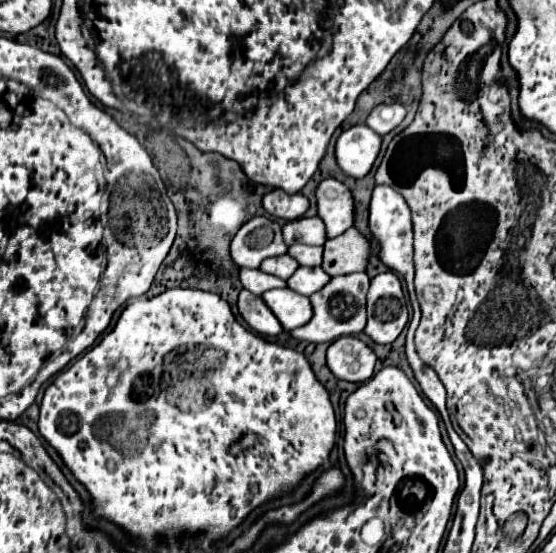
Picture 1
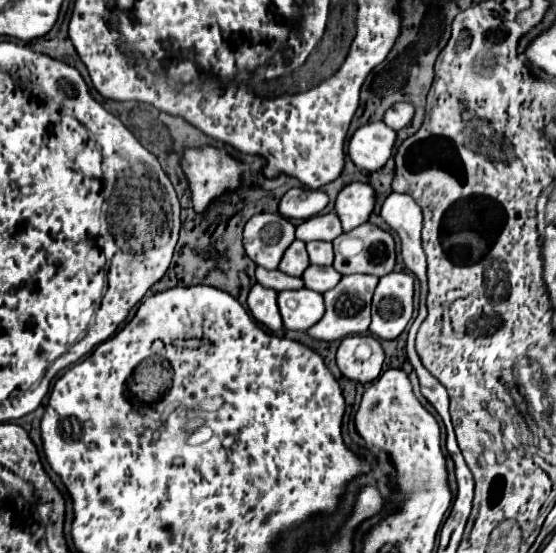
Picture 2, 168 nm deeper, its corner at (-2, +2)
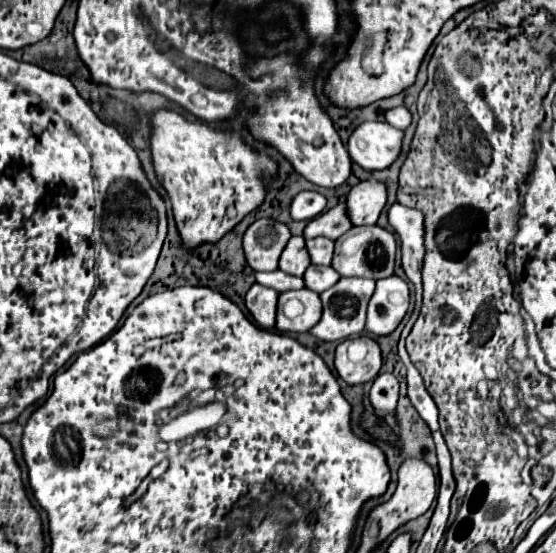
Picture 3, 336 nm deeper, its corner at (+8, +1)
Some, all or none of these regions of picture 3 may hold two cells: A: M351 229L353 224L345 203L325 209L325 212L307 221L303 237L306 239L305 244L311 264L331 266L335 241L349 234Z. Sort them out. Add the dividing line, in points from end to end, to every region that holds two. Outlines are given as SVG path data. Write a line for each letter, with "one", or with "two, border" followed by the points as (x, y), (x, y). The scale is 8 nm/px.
A: two, border (306, 239), (322, 235), (335, 240)

